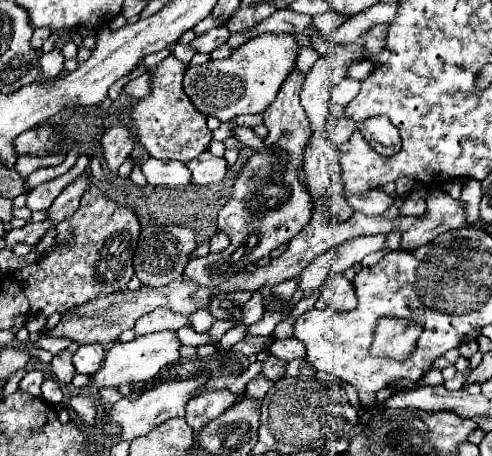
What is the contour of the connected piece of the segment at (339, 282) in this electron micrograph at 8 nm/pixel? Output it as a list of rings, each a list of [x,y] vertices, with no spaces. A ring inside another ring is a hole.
[[[330,273],[320,289],[316,309],[328,309],[328,307],[336,311],[356,309],[356,293],[352,283],[344,277],[344,273]]]

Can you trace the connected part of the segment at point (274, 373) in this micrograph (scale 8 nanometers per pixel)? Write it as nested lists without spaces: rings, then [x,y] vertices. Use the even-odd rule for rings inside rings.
[[[270,355],[270,357],[264,361],[264,369],[262,369],[262,373],[264,373],[268,379],[278,381],[278,379],[284,375],[284,367],[286,367],[286,361],[276,359],[274,355]]]

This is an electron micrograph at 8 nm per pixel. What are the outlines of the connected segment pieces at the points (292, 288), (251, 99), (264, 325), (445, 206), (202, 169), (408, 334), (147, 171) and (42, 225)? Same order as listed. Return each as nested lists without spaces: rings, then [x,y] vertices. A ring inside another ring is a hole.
[[[294,278],[294,279],[287,280],[287,282],[284,281],[276,286],[278,286],[278,294],[280,293],[280,297],[282,299],[289,300],[297,290],[298,283]]]
[[[264,33],[252,41],[238,47],[232,57],[222,61],[208,61],[204,65],[190,65],[184,73],[184,89],[192,99],[192,105],[220,121],[230,121],[236,115],[246,113],[264,113],[268,105],[276,99],[284,77],[292,71],[298,55],[298,43],[292,35]],[[226,105],[226,107],[214,107]]]
[[[265,312],[262,319],[257,323],[248,326],[247,333],[249,336],[271,335],[280,322],[284,321],[288,317],[288,312]]]
[[[430,189],[426,195],[428,217],[420,219],[412,229],[402,235],[400,249],[414,251],[420,245],[430,243],[434,237],[448,229],[460,229],[466,225],[466,205],[464,201],[452,199],[442,189]]]
[[[210,151],[200,153],[200,157],[192,159],[188,167],[192,171],[192,185],[212,185],[226,175],[226,159],[214,157]]]
[[[384,317],[376,327],[372,353],[378,357],[404,359],[406,353],[414,349],[414,343],[420,333],[422,333],[420,323]],[[380,339],[386,339],[386,341],[380,341]]]
[[[150,157],[144,163],[144,177],[150,185],[164,185],[164,187],[178,187],[190,183],[190,171],[180,161],[160,161]]]
[[[40,221],[40,223],[28,223],[24,225],[22,229],[12,229],[10,233],[6,233],[6,247],[12,249],[14,243],[22,241],[22,243],[28,243],[28,245],[38,245],[38,241],[44,237],[44,233],[54,227],[50,221]]]

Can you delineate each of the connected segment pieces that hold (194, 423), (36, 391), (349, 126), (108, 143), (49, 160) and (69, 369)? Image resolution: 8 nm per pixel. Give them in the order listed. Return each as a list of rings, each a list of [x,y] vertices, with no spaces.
[[[228,389],[202,393],[202,395],[188,401],[188,405],[186,405],[186,421],[198,433],[204,427],[204,423],[214,421],[216,417],[220,417],[236,401],[238,401],[238,397],[234,393],[230,393]]]
[[[28,371],[28,373],[22,377],[18,389],[20,389],[22,393],[32,395],[32,397],[40,397],[40,395],[42,395],[42,393],[40,393],[40,385],[42,385],[42,381],[44,381],[42,371]]]
[[[330,119],[330,141],[336,145],[336,147],[340,147],[340,145],[344,145],[350,137],[352,137],[352,133],[354,133],[354,129],[356,129],[356,123],[354,121],[348,121],[348,119]]]
[[[118,123],[104,131],[104,137],[100,139],[100,143],[102,143],[106,165],[116,175],[118,167],[130,157],[130,151],[134,149],[132,133],[124,123]]]
[[[65,154],[48,155],[45,157],[22,156],[18,157],[15,167],[22,177],[27,177],[39,168],[48,168],[60,165],[65,158]]]
[[[62,349],[58,355],[52,357],[52,371],[60,383],[70,383],[76,369],[72,365],[72,353],[68,349]]]

